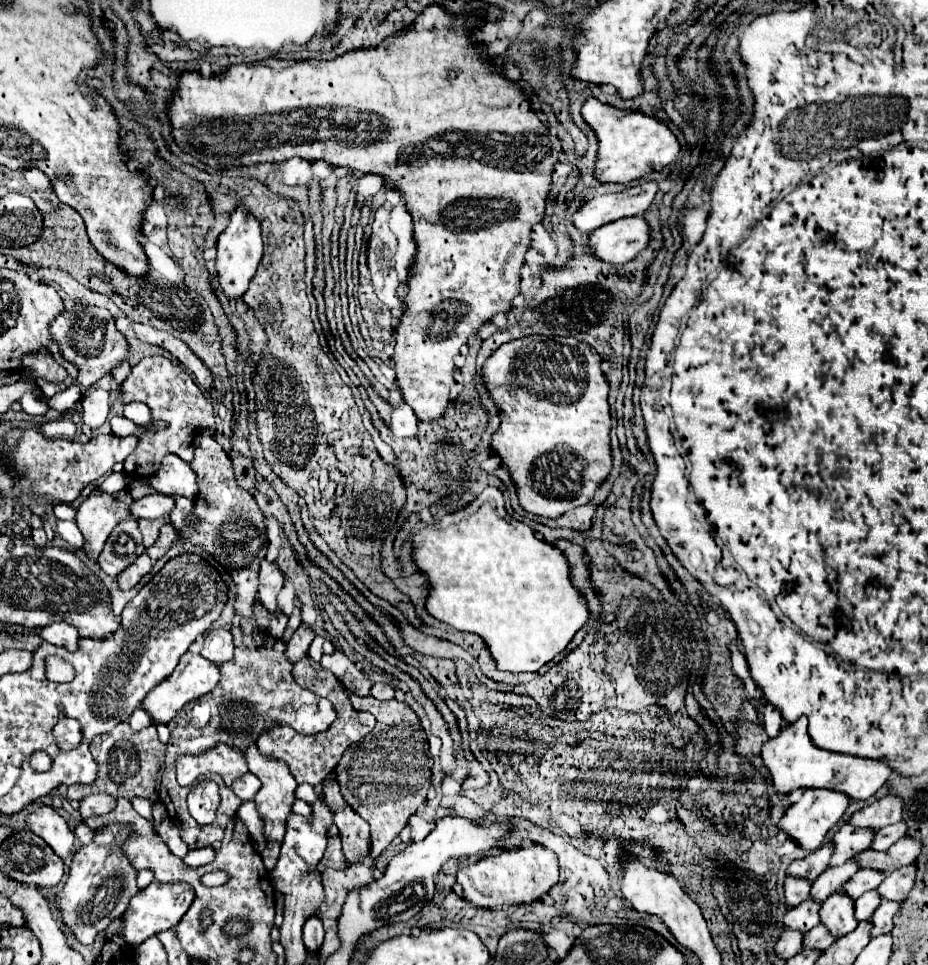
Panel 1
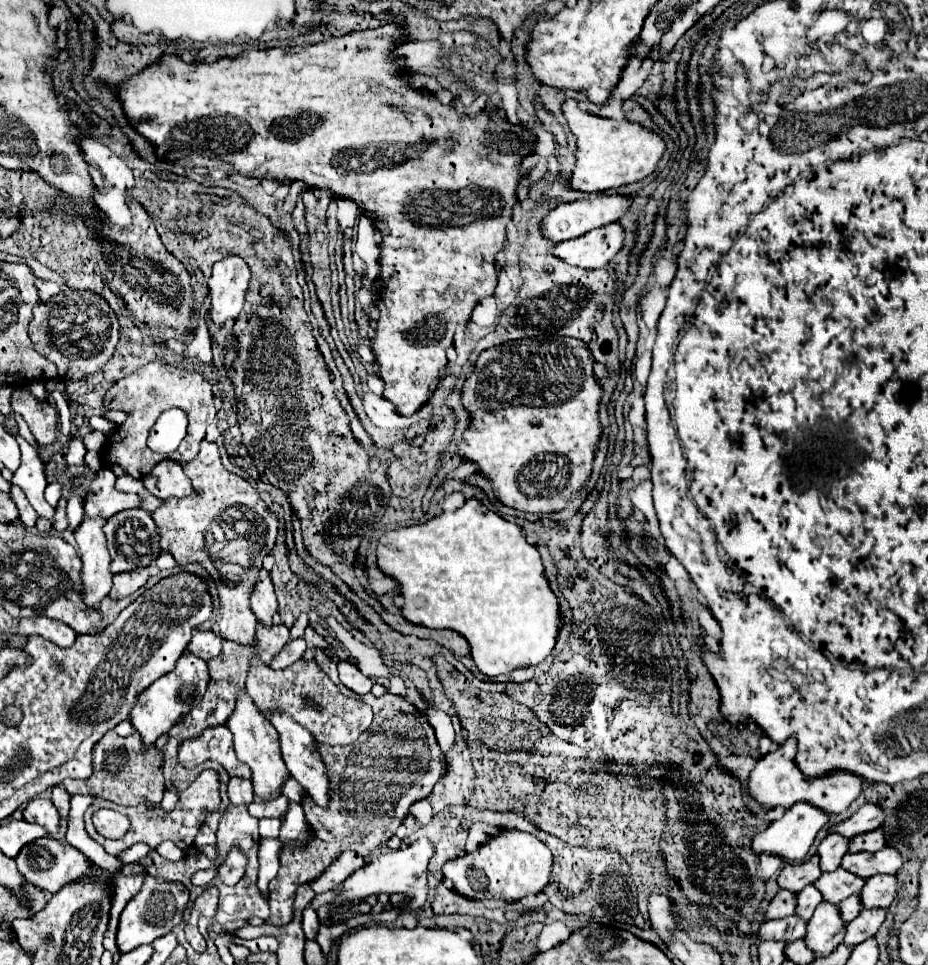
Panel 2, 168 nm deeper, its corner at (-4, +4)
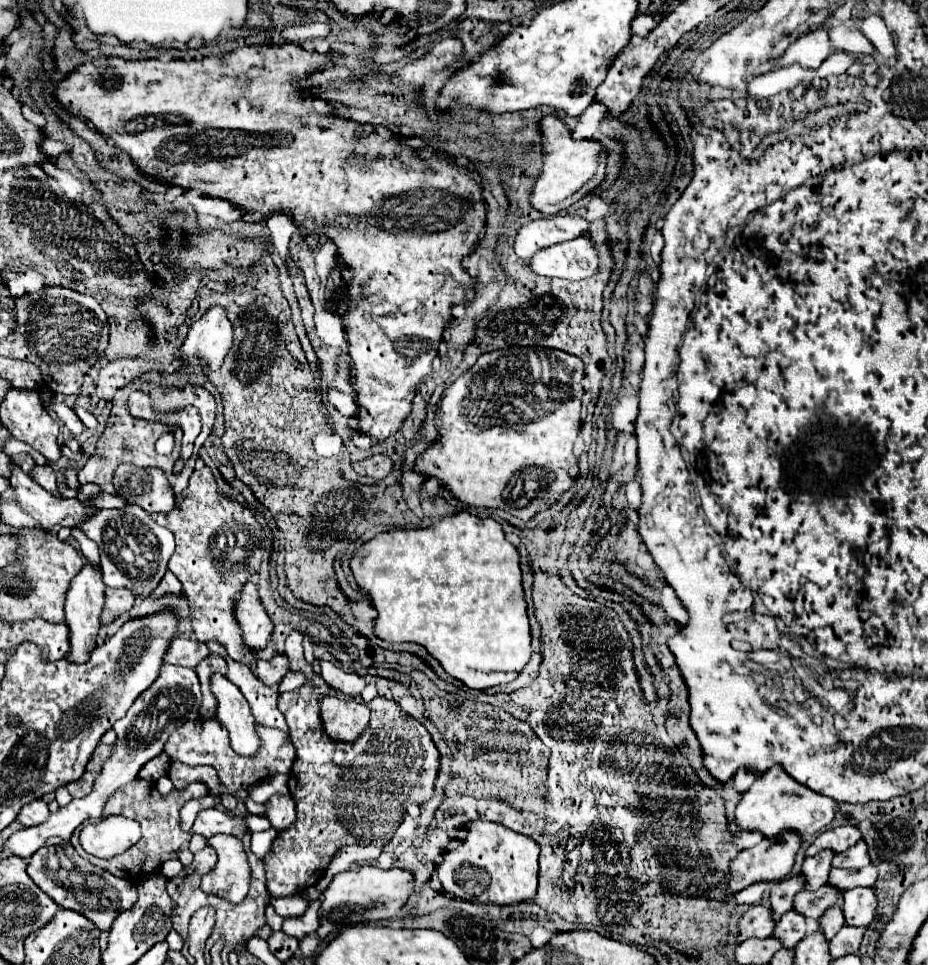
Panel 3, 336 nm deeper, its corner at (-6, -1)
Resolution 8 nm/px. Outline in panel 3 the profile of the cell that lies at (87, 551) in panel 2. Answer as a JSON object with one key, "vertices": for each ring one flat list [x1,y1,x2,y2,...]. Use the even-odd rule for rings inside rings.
{"vertices":[[86,563,84,569,72,579,72,585,66,595,66,607,64,607,66,625,70,629,70,653,66,653,68,661,74,661,74,663,88,661,90,653,94,651,96,635,100,629,100,613,104,607,104,589,106,585,102,581,102,573,90,563]]}

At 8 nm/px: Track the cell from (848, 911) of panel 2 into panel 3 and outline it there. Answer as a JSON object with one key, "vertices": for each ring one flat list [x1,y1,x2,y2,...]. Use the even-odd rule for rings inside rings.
{"vertices":[[832,905,824,911,824,915,818,919,818,925,820,925,820,931,824,933,824,937,830,941,842,927,844,927,844,915,842,915,842,909,838,905]]}

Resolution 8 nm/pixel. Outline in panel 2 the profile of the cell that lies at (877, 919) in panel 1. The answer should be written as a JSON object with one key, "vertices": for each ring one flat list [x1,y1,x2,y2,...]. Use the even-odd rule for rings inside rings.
{"vertices":[[866,908,858,914,856,920,852,920,846,928,846,936,844,936,844,944,856,946,860,942,864,942,866,938,874,938,876,932,880,930,880,926,886,920,886,908]]}

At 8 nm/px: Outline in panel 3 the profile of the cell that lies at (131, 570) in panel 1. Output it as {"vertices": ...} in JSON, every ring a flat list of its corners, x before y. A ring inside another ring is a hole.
{"vertices":[[106,587,104,591,106,603,102,609,102,615,108,615,108,619,116,619,122,613,126,613,134,605,134,593,128,593,128,589,110,589]]}

